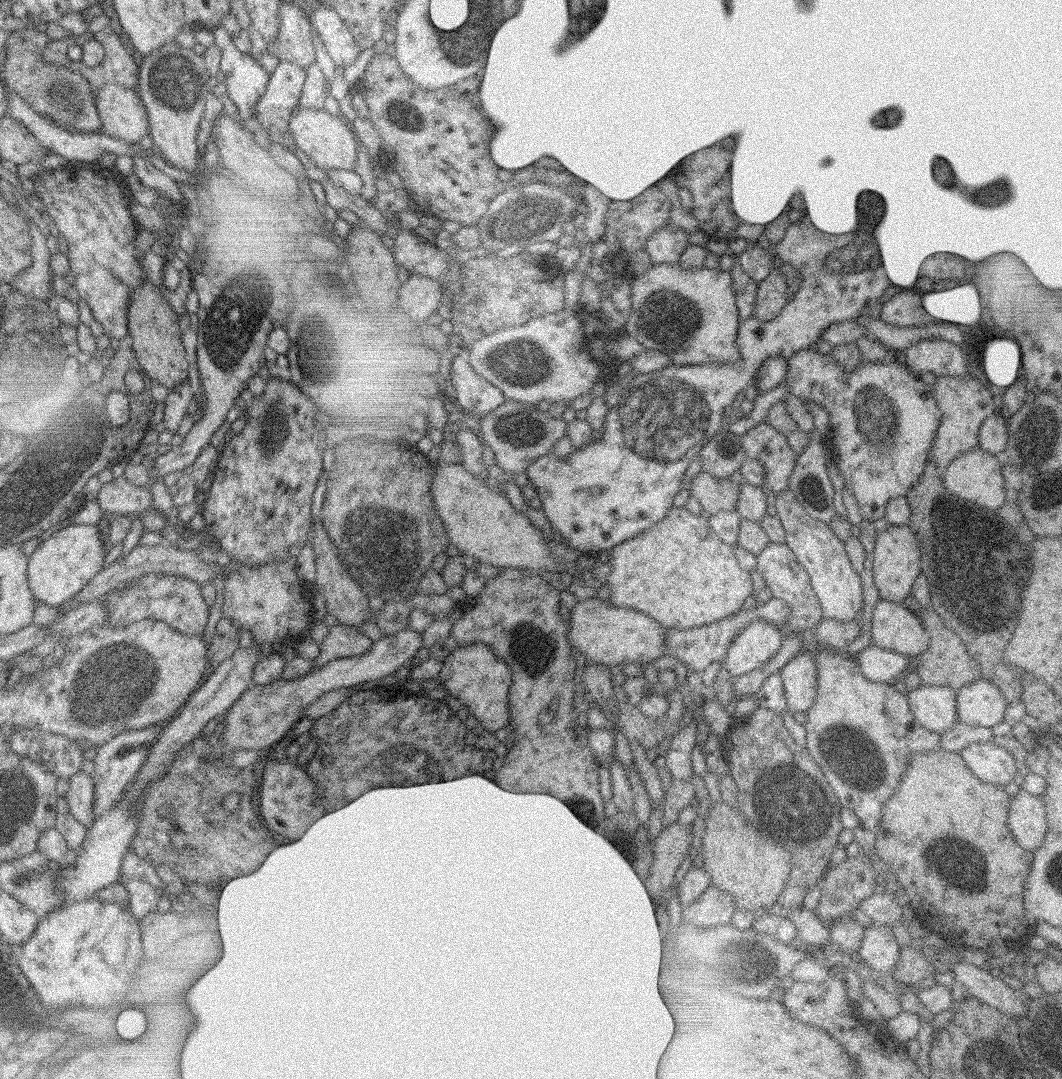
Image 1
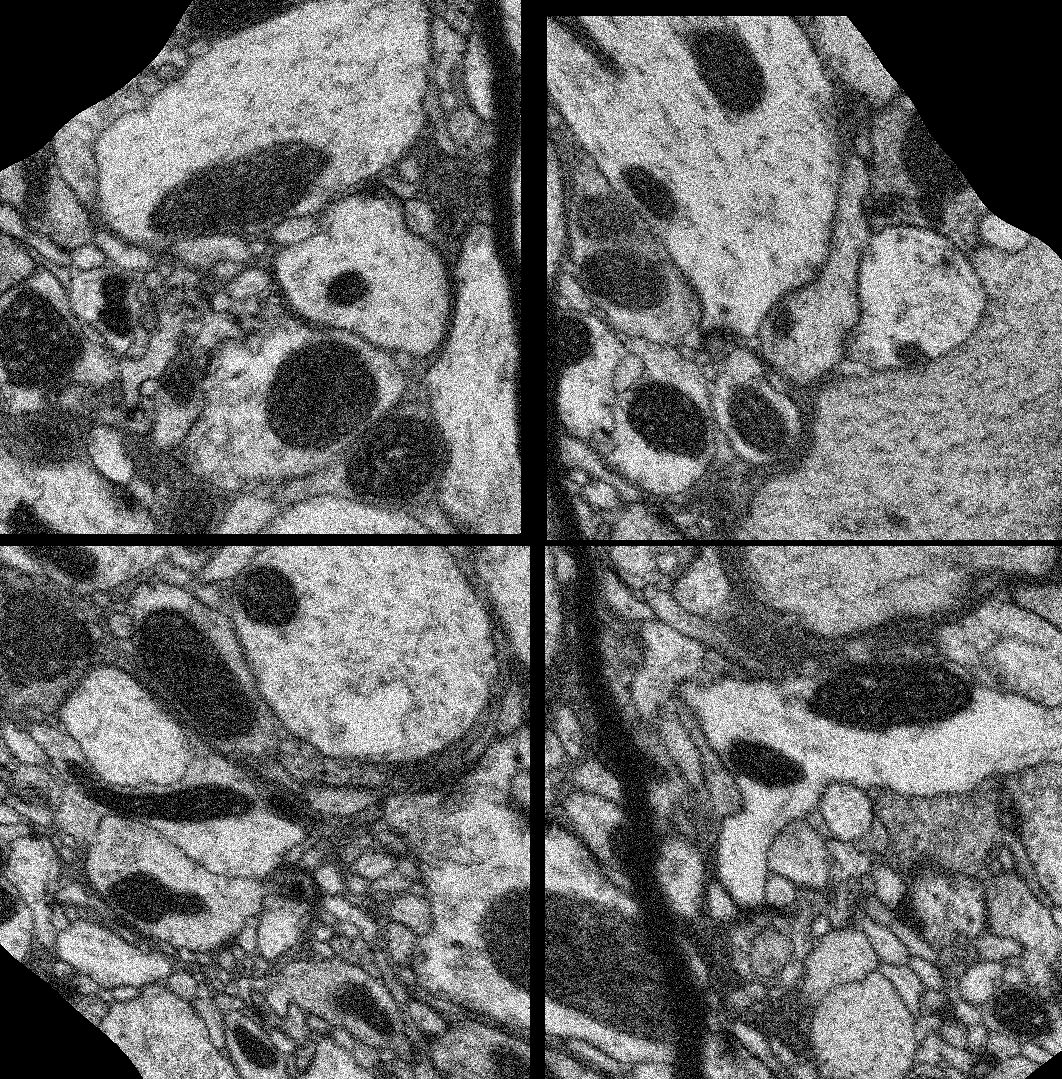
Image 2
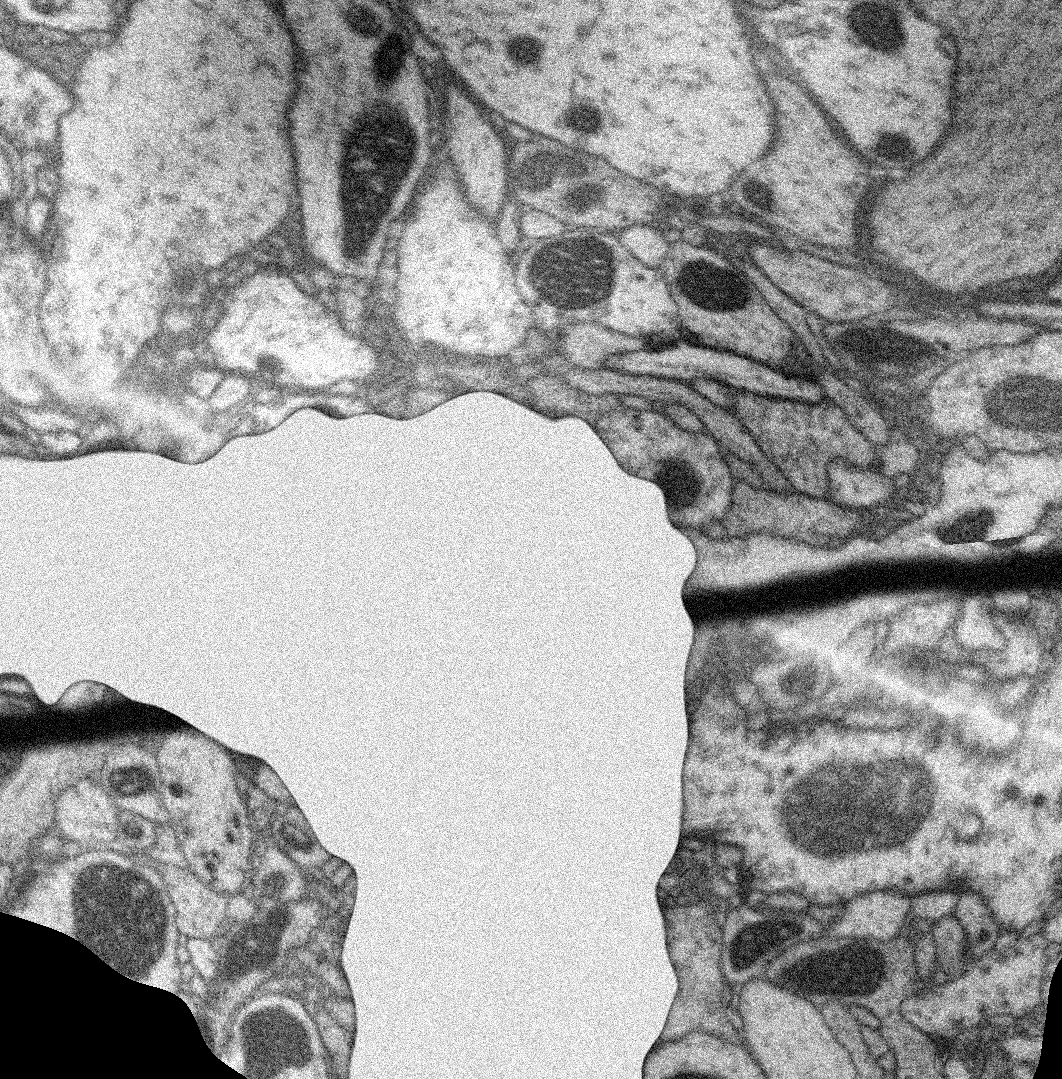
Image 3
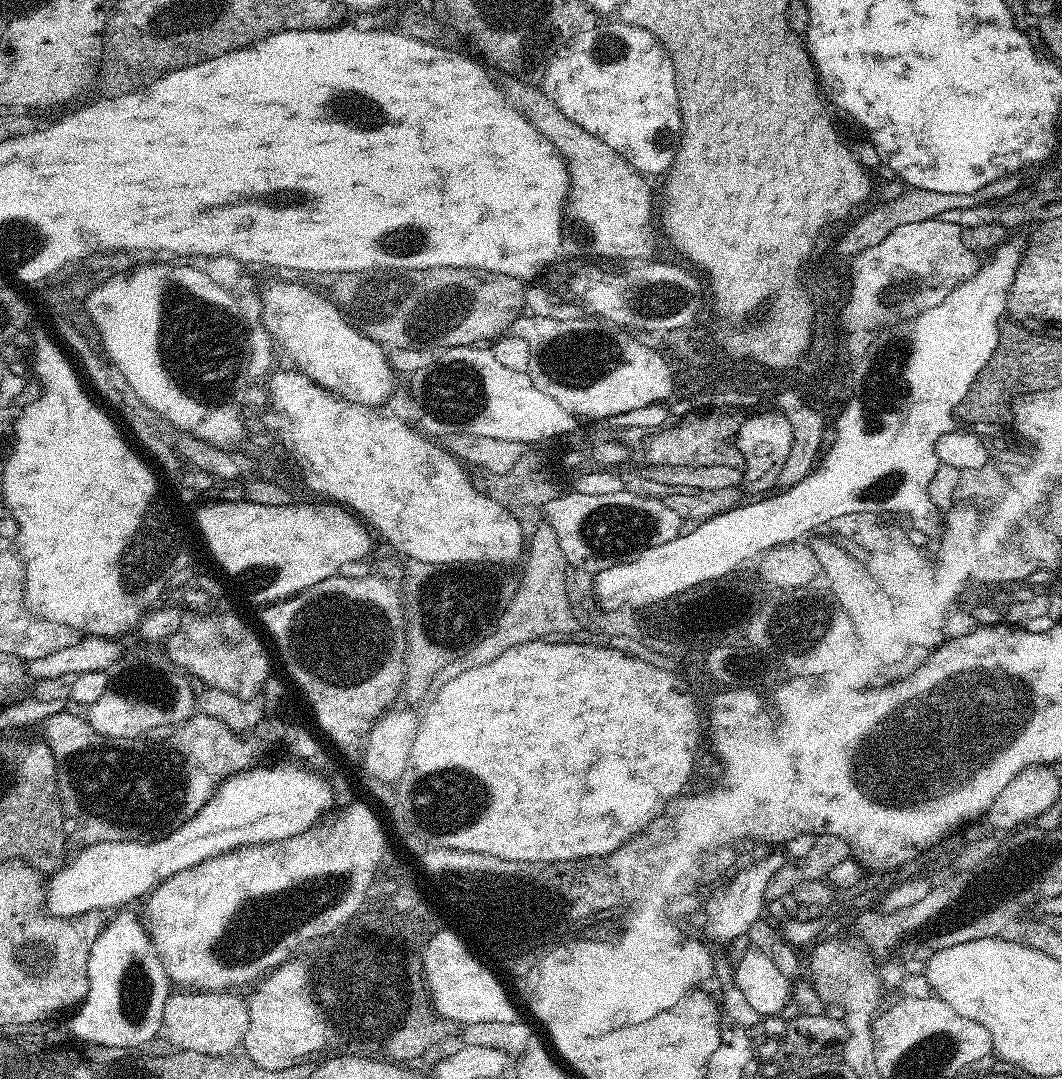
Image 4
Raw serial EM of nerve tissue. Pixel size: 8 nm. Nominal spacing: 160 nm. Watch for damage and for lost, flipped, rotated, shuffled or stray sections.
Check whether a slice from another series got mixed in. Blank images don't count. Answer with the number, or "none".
1

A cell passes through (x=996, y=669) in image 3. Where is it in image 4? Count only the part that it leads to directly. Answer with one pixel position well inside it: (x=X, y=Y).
(x=1023, y=547)

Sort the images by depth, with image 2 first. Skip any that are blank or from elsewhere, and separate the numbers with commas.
2, 4, 3

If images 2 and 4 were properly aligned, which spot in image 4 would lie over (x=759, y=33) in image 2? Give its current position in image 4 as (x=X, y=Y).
(x=320, y=61)

